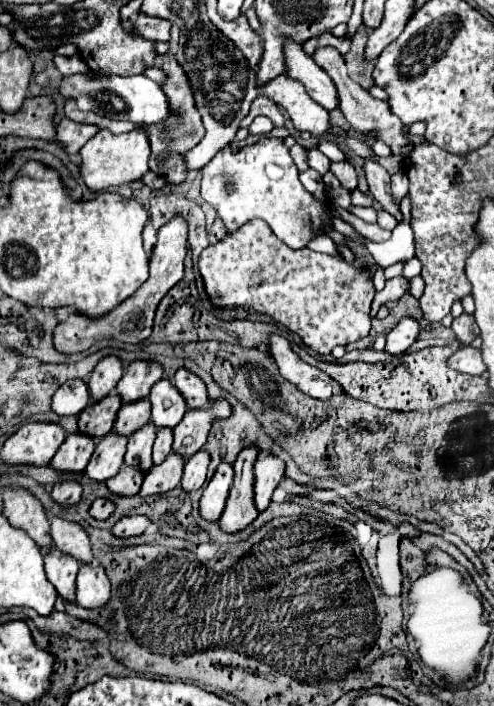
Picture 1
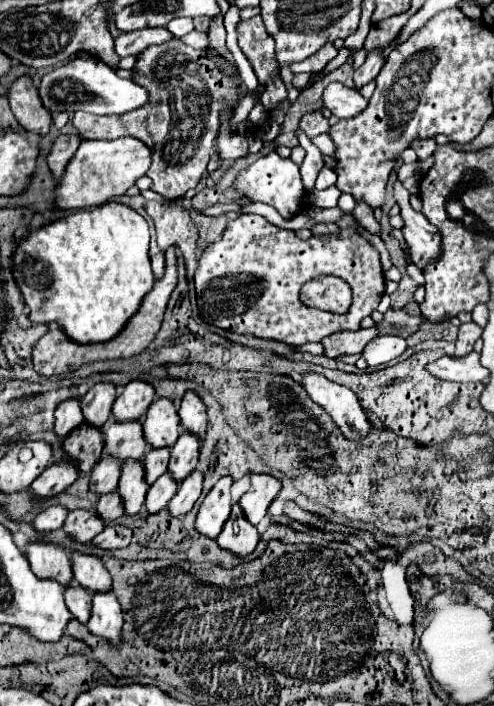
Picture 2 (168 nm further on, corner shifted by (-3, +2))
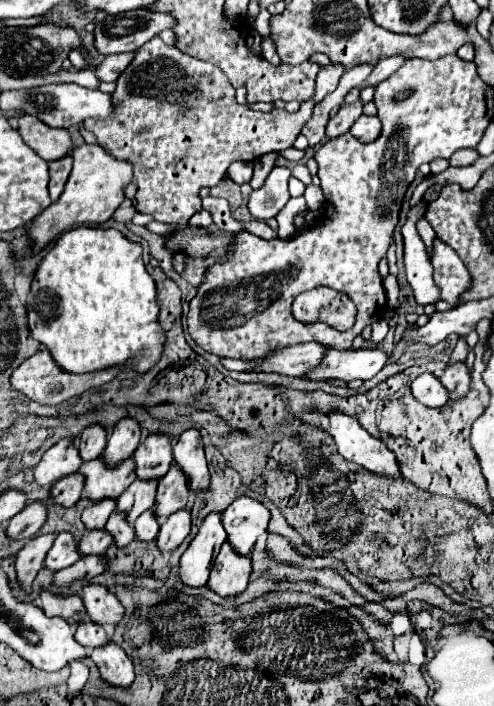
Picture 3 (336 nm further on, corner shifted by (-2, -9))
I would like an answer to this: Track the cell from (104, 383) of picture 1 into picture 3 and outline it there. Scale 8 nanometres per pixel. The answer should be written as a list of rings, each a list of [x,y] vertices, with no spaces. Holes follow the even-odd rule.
[[[91,426],[81,434],[81,446],[79,446],[79,456],[83,458],[83,462],[87,460],[95,460],[103,454],[107,444],[107,436],[105,430],[101,426]]]

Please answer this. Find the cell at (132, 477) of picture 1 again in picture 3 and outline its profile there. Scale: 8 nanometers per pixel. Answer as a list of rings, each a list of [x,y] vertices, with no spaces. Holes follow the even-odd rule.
[[[91,530],[87,532],[87,536],[81,538],[81,542],[77,544],[77,550],[81,552],[81,556],[105,556],[109,544],[111,544],[111,536],[105,530]]]

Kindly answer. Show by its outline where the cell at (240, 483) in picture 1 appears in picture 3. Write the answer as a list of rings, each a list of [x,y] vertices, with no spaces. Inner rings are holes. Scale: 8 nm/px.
[[[227,542],[221,546],[221,552],[211,570],[207,588],[219,594],[221,598],[231,598],[245,592],[251,576],[251,558],[239,556]]]

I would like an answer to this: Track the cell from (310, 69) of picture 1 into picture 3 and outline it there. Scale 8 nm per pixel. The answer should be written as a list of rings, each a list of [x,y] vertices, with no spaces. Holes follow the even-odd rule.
[[[361,116],[349,130],[357,140],[361,142],[371,142],[371,140],[377,140],[379,138],[379,132],[381,132],[381,124],[379,124],[379,118],[377,116]]]

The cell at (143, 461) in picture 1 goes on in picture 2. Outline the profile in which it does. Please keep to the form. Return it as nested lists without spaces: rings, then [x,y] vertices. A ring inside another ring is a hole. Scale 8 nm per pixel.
[[[128,461],[122,465],[122,477],[118,483],[118,493],[122,495],[122,503],[128,515],[136,515],[144,507],[148,481],[144,481],[144,461]]]

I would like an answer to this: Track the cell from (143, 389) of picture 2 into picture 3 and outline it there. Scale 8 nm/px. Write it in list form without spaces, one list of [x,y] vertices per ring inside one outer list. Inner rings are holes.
[[[131,418],[121,420],[115,426],[115,430],[107,442],[107,448],[103,452],[103,462],[107,464],[107,468],[115,468],[123,460],[131,458],[135,448],[139,446],[139,438],[141,438],[141,428],[139,428],[137,420],[131,420]]]

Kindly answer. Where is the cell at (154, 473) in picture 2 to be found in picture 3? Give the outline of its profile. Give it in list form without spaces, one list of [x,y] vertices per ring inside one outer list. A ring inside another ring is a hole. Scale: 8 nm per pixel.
[[[135,480],[117,498],[117,512],[121,512],[125,516],[125,520],[129,524],[133,524],[145,510],[153,508],[155,488],[157,488],[157,480]]]

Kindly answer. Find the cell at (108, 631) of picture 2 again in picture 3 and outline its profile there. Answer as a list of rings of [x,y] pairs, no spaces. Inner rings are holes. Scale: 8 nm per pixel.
[[[113,642],[107,646],[95,648],[91,652],[91,660],[97,664],[101,678],[111,686],[129,688],[131,682],[135,680],[131,658]]]

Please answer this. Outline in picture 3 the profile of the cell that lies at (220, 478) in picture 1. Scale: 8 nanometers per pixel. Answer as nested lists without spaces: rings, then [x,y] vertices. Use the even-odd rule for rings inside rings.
[[[209,514],[179,560],[179,578],[185,586],[199,588],[207,584],[213,560],[219,554],[219,548],[225,540],[227,534],[223,532],[221,514]]]

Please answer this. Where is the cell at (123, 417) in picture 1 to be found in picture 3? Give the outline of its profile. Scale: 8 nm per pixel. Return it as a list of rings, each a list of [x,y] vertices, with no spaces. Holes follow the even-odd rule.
[[[103,458],[83,462],[83,468],[79,468],[79,474],[83,474],[85,478],[83,496],[91,502],[99,502],[105,498],[119,498],[123,490],[127,490],[129,484],[137,480],[133,458],[121,462],[113,470],[103,464]]]

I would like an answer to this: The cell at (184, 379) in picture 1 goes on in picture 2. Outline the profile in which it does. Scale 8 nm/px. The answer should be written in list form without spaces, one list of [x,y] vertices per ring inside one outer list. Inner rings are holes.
[[[188,389],[180,401],[180,423],[186,431],[196,433],[200,439],[206,433],[206,405],[202,401],[202,397]]]

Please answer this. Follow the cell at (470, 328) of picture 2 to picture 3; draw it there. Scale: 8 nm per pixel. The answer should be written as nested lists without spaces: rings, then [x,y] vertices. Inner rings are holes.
[[[453,364],[453,366],[449,366],[445,370],[445,374],[441,376],[441,384],[449,392],[449,402],[467,396],[469,388],[471,388],[471,376],[469,376],[467,366],[465,364]]]

